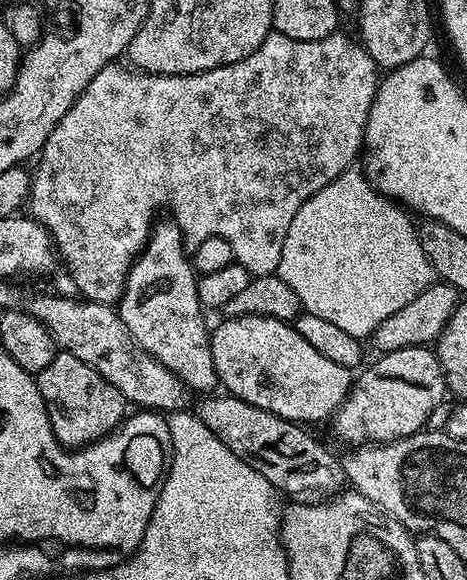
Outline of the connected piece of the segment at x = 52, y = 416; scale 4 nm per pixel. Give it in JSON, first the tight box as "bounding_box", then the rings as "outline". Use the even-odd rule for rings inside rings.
{"bounding_box":[37,351,128,449],"outline":[[[59,351],[51,364],[37,373],[40,398],[46,407],[48,418],[56,438],[68,449],[94,444],[101,436],[108,436],[122,423],[128,412],[128,401],[88,362],[80,362],[72,354]]]}

